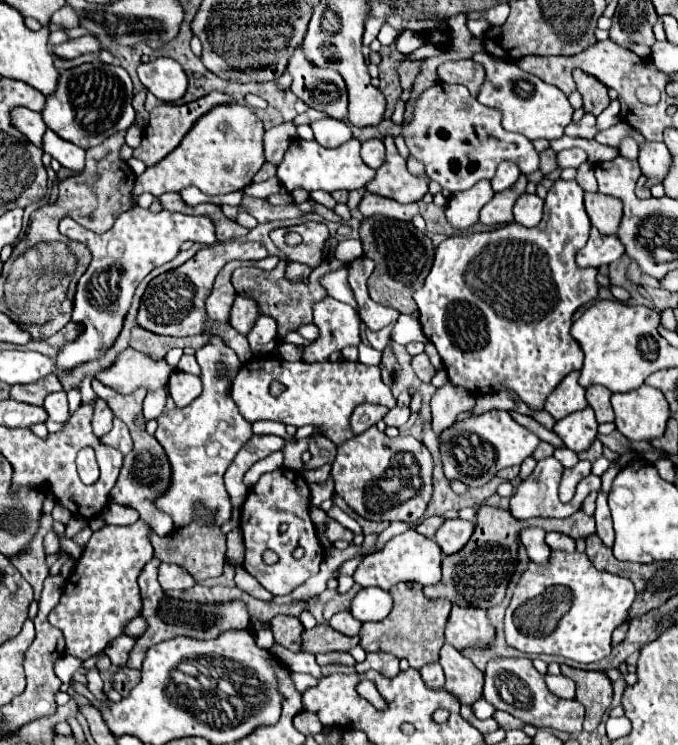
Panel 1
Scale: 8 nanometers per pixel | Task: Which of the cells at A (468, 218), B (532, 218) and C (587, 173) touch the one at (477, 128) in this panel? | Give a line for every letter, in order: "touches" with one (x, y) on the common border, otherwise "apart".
A: touches (471, 186)
B: apart
C: apart

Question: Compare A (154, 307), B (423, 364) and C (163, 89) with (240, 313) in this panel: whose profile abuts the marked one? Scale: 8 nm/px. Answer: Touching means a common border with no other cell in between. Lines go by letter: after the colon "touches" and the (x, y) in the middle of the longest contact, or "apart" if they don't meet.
A: touches (235, 329)
B: apart
C: apart

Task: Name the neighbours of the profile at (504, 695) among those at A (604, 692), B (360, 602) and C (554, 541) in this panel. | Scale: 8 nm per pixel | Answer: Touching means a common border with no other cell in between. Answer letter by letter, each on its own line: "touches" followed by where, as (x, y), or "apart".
A: touches (584, 711)
B: apart
C: apart

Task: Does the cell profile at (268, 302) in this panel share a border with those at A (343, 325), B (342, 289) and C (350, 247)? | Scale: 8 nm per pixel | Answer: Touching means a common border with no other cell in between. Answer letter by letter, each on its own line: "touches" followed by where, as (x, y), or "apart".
A: touches (312, 308)
B: touches (324, 274)
C: touches (337, 259)

